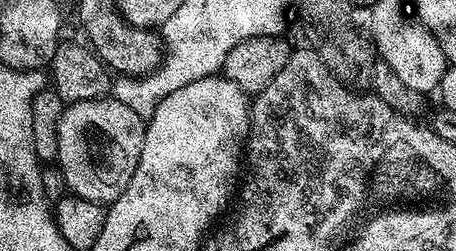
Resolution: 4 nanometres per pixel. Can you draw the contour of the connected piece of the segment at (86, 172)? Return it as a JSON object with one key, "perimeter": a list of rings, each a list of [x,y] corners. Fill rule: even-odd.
{"perimeter":[[[113,98],[65,105],[58,123],[60,150],[56,164],[66,180],[67,189],[73,195],[87,199],[88,202],[103,206],[113,204],[114,200],[120,198],[120,194],[124,194],[124,190],[132,182],[132,174],[136,174],[136,166],[140,166],[144,138],[146,137],[146,125],[147,121],[140,114],[136,114],[136,110],[124,106],[124,102]]]}

